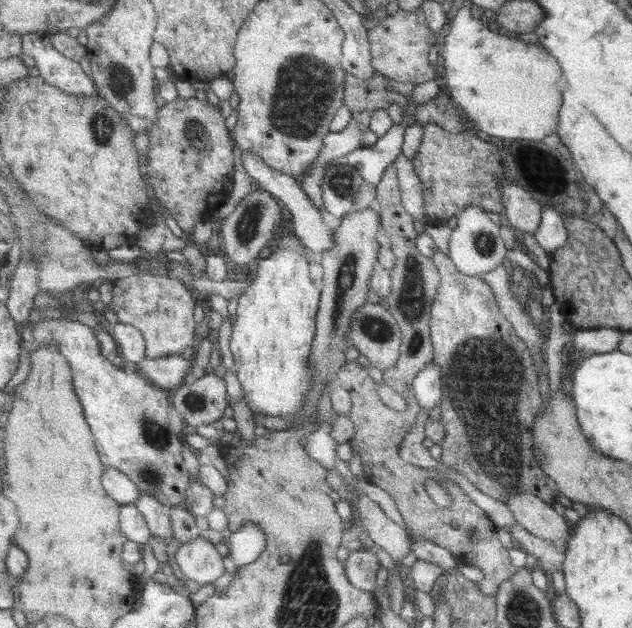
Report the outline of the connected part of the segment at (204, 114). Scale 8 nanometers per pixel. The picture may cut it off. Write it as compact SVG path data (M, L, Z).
M180 97L178 100L166 103L160 109L160 121L150 130L153 141L150 150L150 160L145 173L151 183L154 196L162 203L170 216L178 222L187 233L193 232L194 226L200 220L207 220L215 209L226 201L234 190L234 136L228 134L226 117L222 115L222 108L213 106L208 100L199 100L197 97L189 99Z

